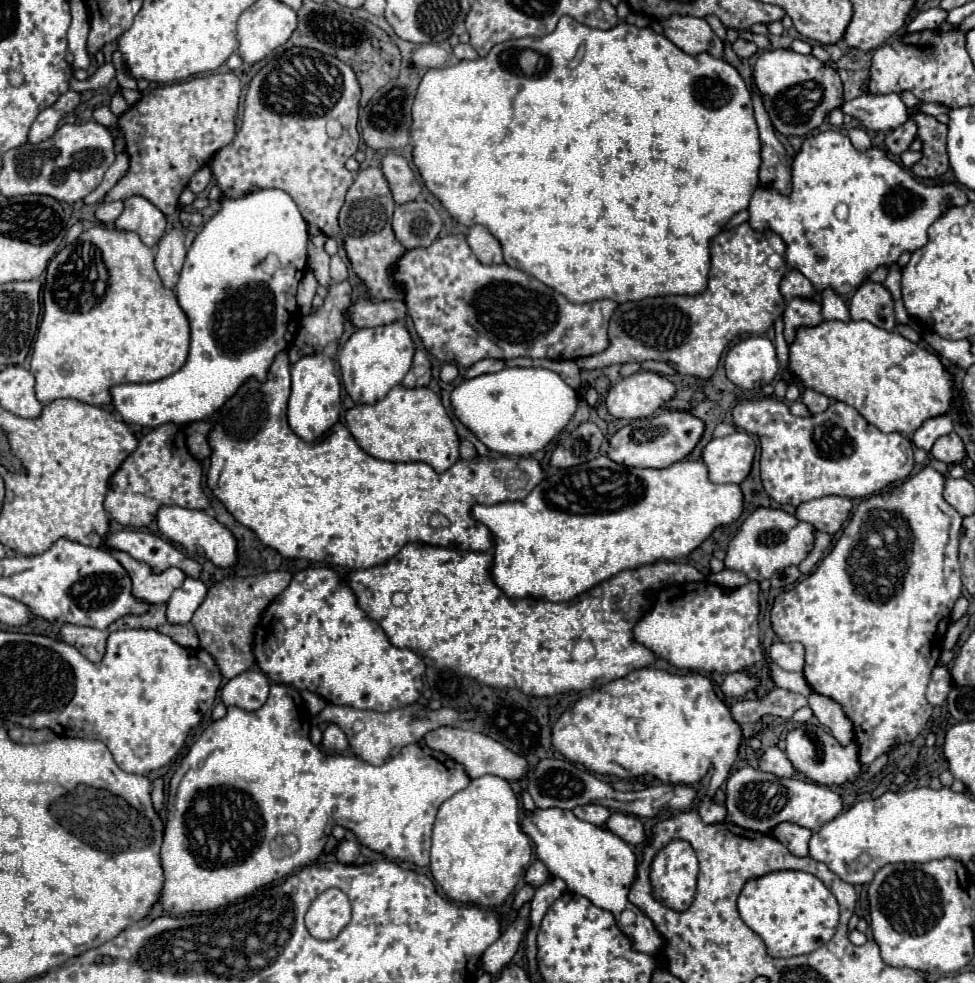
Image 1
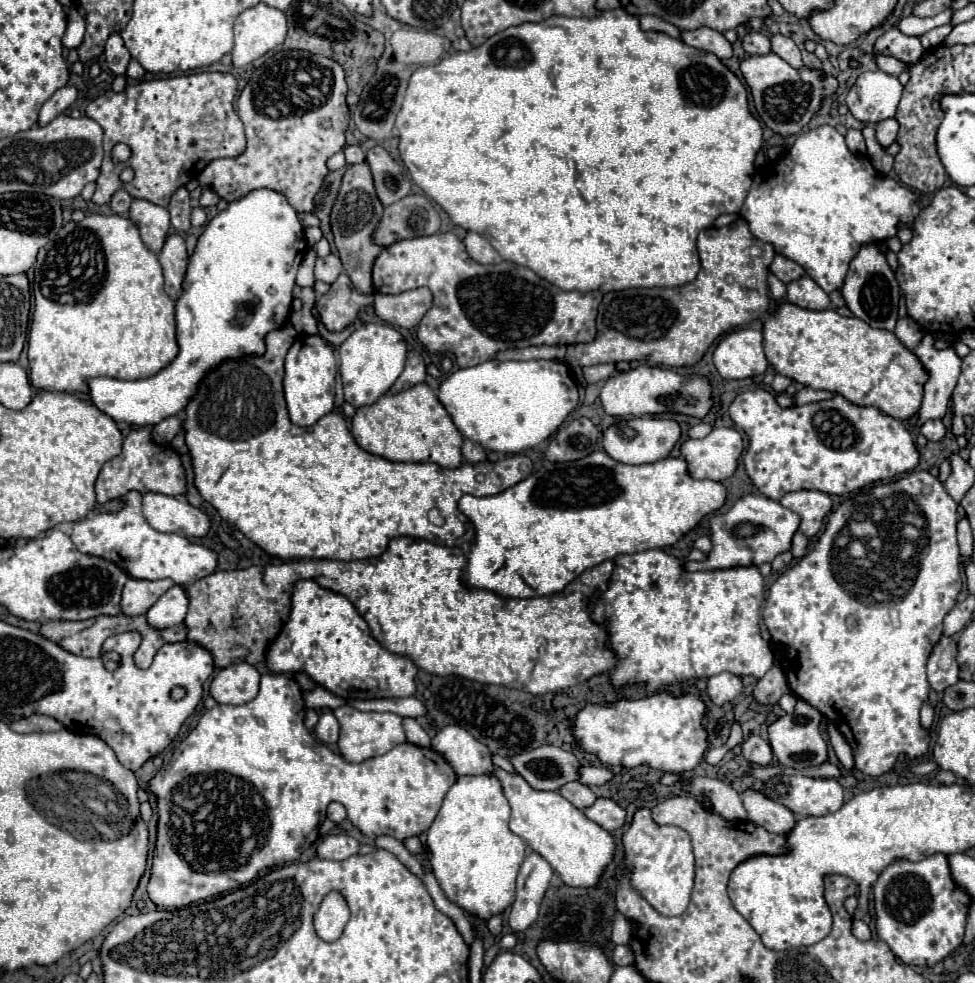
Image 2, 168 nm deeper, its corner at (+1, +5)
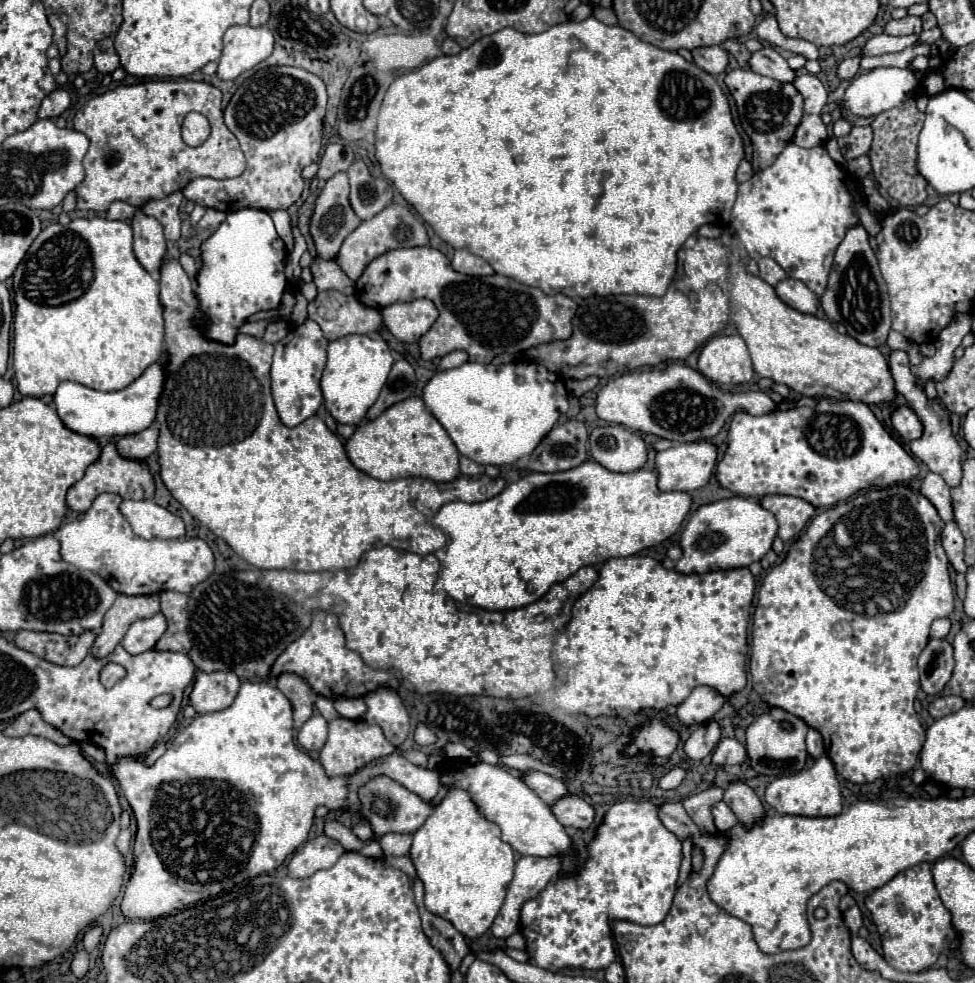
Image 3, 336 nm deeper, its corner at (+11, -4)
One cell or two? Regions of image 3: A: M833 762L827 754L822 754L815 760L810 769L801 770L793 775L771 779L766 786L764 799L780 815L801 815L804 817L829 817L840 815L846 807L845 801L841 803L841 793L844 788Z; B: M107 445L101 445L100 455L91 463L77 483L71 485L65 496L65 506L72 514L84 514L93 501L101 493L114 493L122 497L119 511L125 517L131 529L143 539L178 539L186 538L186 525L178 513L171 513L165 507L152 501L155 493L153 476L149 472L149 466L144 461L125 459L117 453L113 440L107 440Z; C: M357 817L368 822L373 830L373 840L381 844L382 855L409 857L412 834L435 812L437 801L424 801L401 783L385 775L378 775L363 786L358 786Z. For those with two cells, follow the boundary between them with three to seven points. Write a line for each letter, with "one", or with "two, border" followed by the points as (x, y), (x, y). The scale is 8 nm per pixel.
A: one
B: two, border (151, 499), (124, 498), (122, 500)
C: two, border (411, 834), (407, 832), (386, 832), (377, 839)

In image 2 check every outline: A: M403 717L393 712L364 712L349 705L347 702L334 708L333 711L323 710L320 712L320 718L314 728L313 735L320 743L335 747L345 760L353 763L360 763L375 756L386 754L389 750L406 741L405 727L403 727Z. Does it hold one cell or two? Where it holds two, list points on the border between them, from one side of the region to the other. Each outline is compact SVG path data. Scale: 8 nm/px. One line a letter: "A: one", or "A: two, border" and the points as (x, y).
A: two, border (332, 711), (339, 726), (336, 746)

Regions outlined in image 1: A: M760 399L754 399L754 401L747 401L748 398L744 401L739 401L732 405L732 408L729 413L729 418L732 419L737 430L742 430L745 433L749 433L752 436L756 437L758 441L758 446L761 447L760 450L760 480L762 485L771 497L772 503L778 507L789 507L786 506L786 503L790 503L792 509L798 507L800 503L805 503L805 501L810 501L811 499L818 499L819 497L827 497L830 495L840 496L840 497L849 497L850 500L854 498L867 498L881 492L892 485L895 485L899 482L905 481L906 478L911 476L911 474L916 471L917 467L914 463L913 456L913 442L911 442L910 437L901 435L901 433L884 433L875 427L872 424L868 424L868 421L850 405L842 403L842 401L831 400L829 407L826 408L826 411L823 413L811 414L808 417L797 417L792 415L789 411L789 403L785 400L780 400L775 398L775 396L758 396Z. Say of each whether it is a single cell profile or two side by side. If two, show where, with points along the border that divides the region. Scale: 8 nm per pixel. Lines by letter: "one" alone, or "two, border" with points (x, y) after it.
A: one

